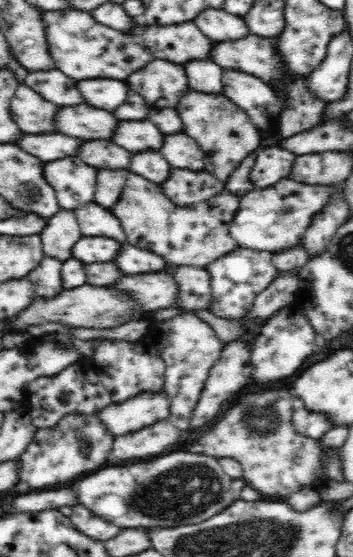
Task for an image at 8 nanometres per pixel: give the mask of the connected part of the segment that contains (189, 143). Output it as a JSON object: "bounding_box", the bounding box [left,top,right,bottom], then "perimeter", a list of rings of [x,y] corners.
{"bounding_box":[161,133,205,171],"perimeter":[[[185,133],[165,135],[161,153],[169,161],[171,168],[189,171],[202,171],[205,168],[205,153],[192,137]]]}

